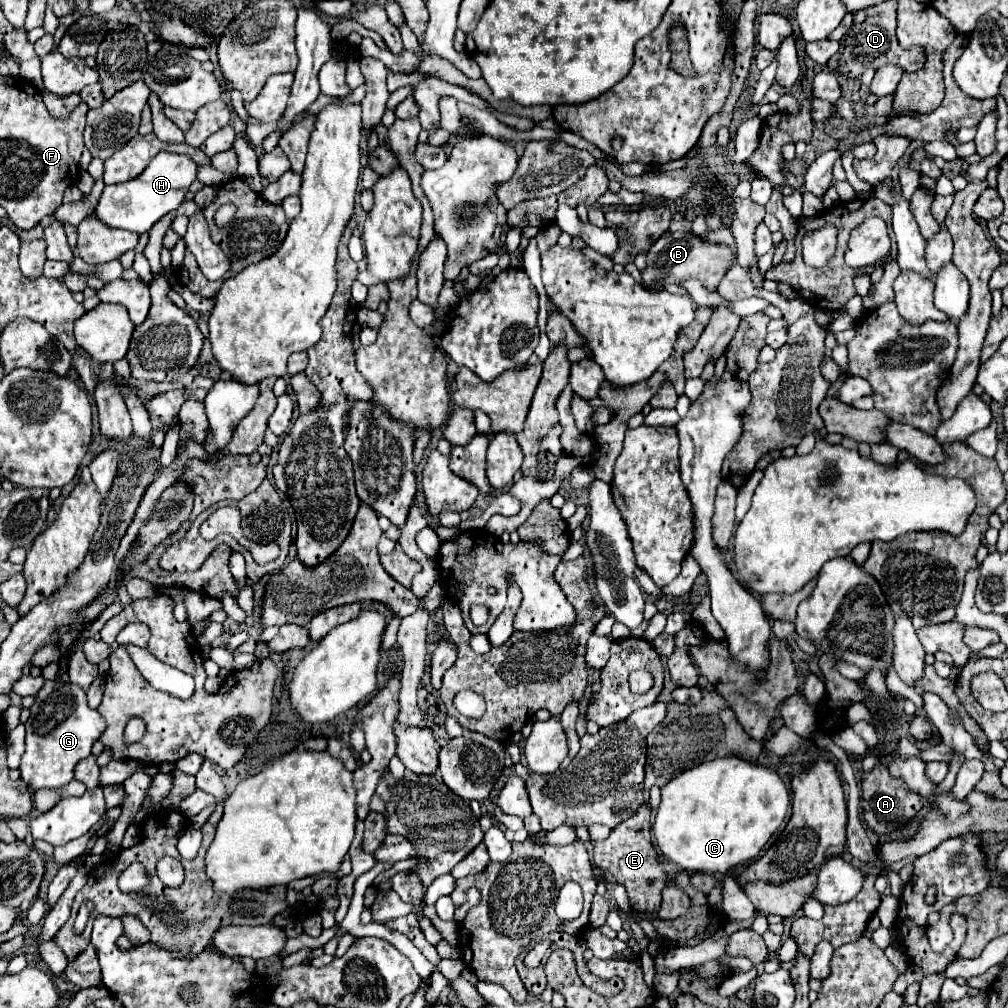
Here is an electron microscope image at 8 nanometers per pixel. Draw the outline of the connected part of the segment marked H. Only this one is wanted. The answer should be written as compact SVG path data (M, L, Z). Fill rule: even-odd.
M162 150L150 160L146 170L134 180L106 186L94 216L112 228L130 230L136 234L148 232L162 216L176 210L184 202L184 196L190 184L196 180L198 168L200 168L198 162L194 162L188 154L176 154L176 152Z

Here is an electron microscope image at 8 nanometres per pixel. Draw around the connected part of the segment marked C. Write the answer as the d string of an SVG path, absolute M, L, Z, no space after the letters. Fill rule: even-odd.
M736 756L714 758L672 778L662 788L662 802L654 818L656 846L666 860L672 860L688 872L724 874L730 868L754 860L760 854L772 834L782 826L788 814L788 806L790 792L776 770L740 760Z

